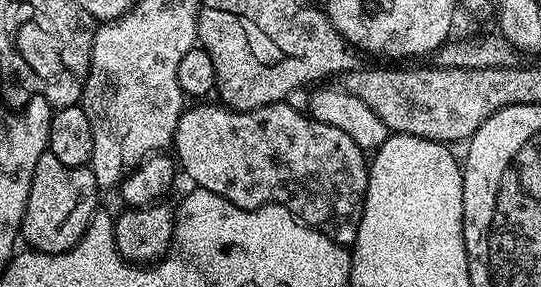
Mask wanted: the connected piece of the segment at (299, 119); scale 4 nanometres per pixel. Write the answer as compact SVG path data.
M198 102L195 108L187 107L183 111L180 122L176 126L174 135L173 151L176 153L177 163L181 171L186 172L186 176L191 180L194 188L203 188L212 194L224 196L228 202L232 202L241 208L258 208L262 204L279 204L288 211L297 216L299 220L304 221L308 226L320 230L328 238L332 238L336 243L343 246L353 245L356 234L360 230L360 218L364 214L364 202L366 201L366 183L370 177L368 171L368 156L360 146L356 144L343 130L338 130L335 126L325 125L324 122L318 122L305 111L293 108L288 103L269 104L256 110L247 112L237 112L235 108L227 108L221 103L206 104L210 102Z

